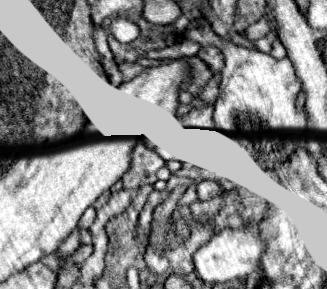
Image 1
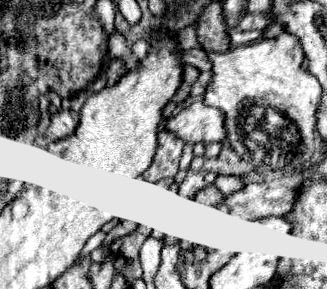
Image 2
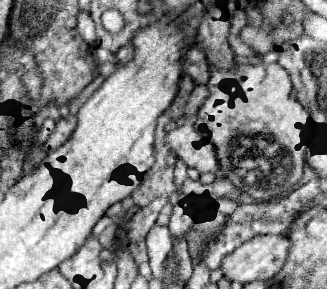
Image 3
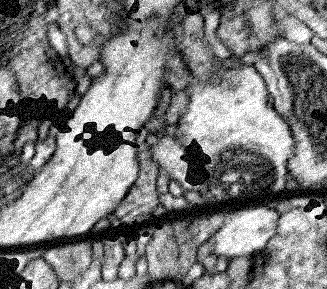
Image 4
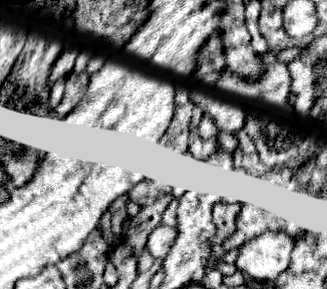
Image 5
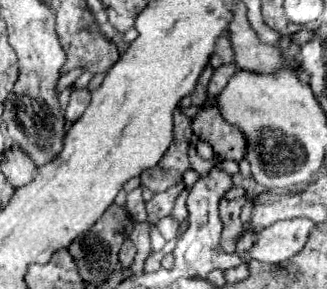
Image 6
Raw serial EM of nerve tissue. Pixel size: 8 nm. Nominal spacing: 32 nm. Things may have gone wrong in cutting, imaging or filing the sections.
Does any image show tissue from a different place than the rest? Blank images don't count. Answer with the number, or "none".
none

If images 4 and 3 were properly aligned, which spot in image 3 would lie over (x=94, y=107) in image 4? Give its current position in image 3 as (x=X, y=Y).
(x=117, y=89)

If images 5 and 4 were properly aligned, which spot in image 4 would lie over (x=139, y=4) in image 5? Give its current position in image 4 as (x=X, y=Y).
(x=112, y=8)

